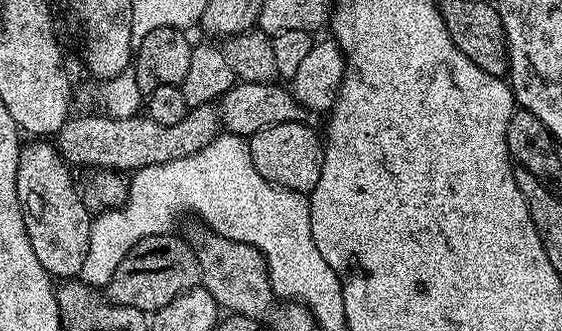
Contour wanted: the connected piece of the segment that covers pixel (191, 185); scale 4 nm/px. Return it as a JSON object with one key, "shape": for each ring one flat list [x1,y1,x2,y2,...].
{"shape":[[198,156,183,157,179,161,167,161,163,165,151,165,132,172,128,180,125,202,114,210,102,210,90,222,91,241,87,249,87,261,83,261,80,278,90,288,103,289,115,277,119,261,131,253,139,241,156,235,168,235,184,215,197,209]]}

